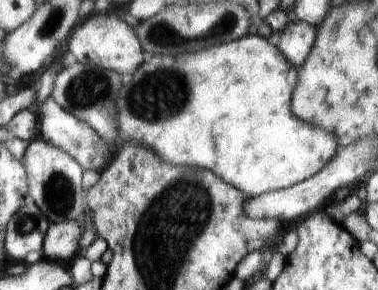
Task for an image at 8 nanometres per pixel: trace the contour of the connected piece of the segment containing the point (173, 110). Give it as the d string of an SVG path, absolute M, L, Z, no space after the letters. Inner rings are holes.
M246 34L234 41L215 45L213 48L184 53L184 55L176 55L176 57L166 57L166 55L158 54L154 57L150 52L145 52L144 59L146 61L142 63L142 69L137 69L130 77L130 81L126 81L126 85L122 87L120 96L117 99L117 140L115 141L115 147L110 146L112 147L113 157L116 157L118 149L124 148L125 144L140 144L157 153L162 158L162 161L169 163L171 166L196 165L200 169L210 169L212 173L218 173L218 177L222 177L225 182L234 185L235 188L242 190L246 197L251 198L266 192L289 188L291 185L316 176L317 172L320 172L340 150L336 137L330 132L302 123L290 113L290 95L296 88L299 68L290 65L276 45L272 45L268 39L262 39L258 34Z

